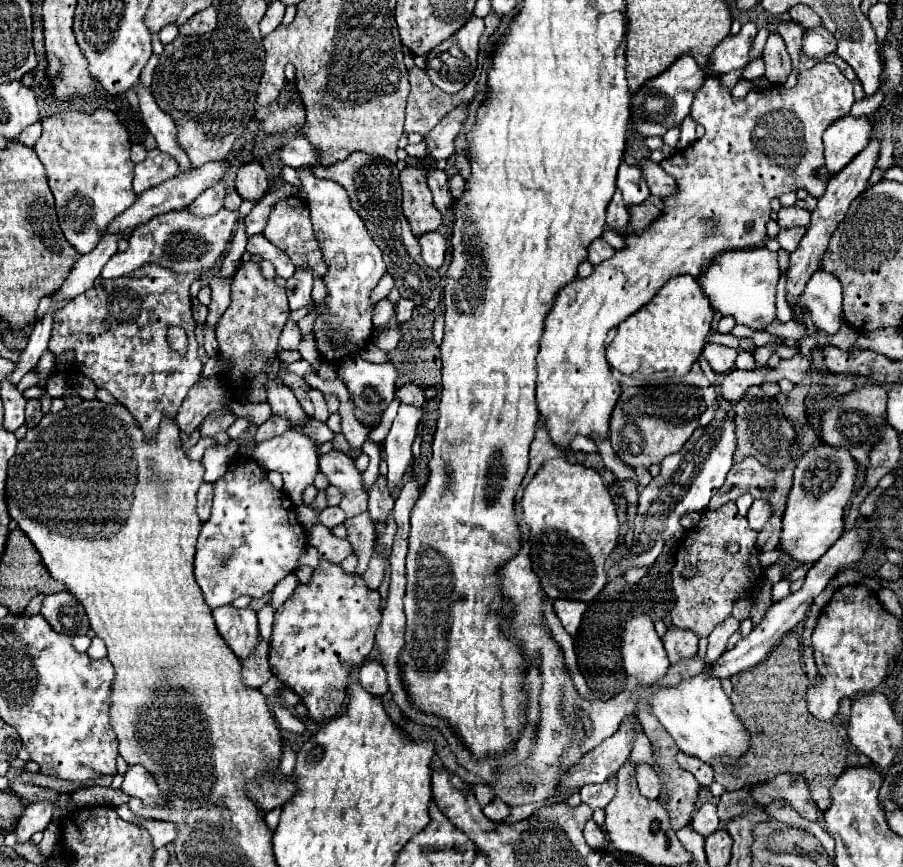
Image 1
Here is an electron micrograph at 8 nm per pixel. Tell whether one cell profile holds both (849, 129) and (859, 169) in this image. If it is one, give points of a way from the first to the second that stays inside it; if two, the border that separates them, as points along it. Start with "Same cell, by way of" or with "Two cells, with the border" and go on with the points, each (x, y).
Two cells, with the border (831, 175), (839, 173), (861, 150), (868, 146), (872, 131), (874, 130)

